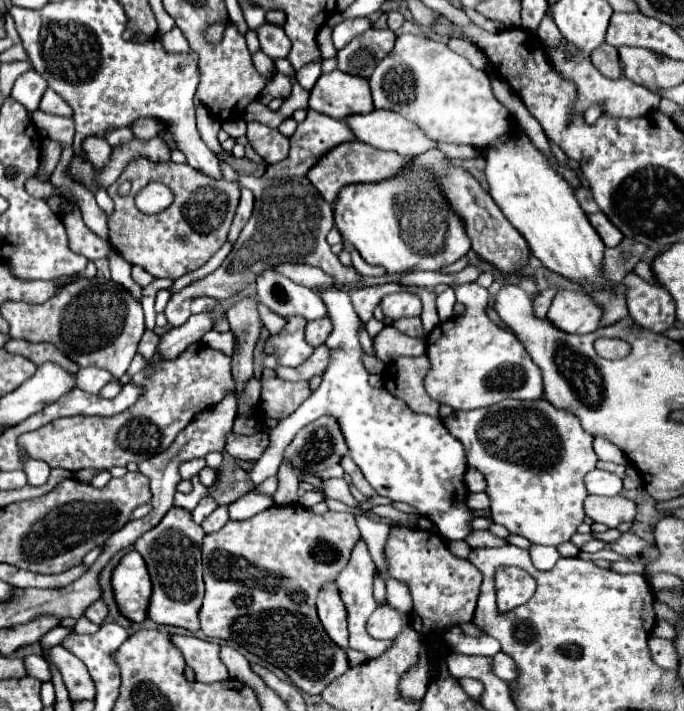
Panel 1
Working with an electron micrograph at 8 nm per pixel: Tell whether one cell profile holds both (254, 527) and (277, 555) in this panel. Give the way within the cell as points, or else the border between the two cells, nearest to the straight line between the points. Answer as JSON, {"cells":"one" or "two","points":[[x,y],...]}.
{"cells":"one","points":[[270,540]]}

